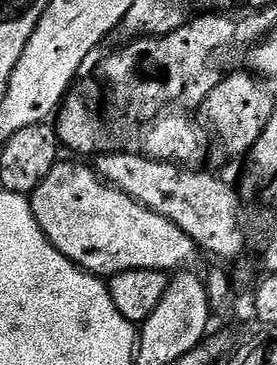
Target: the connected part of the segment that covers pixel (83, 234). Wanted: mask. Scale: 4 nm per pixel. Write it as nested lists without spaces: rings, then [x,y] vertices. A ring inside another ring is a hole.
[[[61,160],[30,196],[42,232],[76,266],[97,276],[127,270],[183,271],[198,255],[196,241],[178,224],[158,216],[100,179],[91,165]]]

